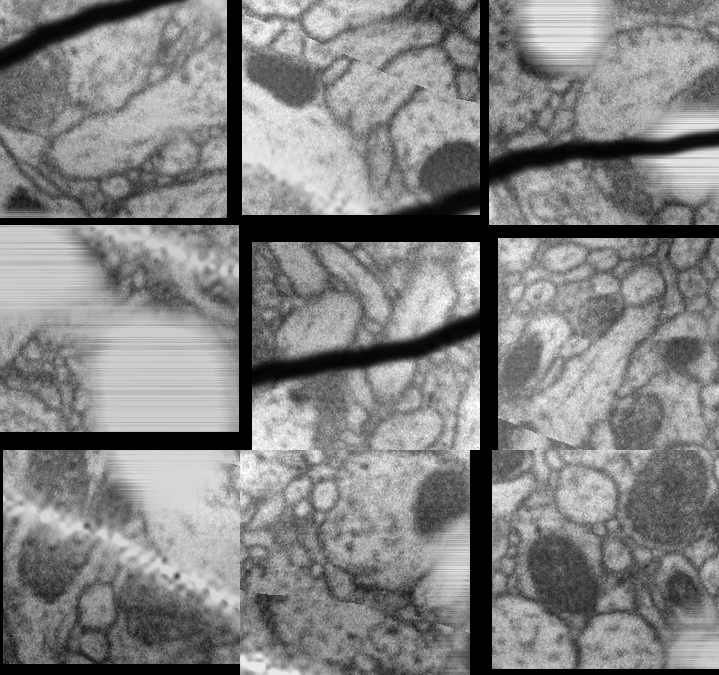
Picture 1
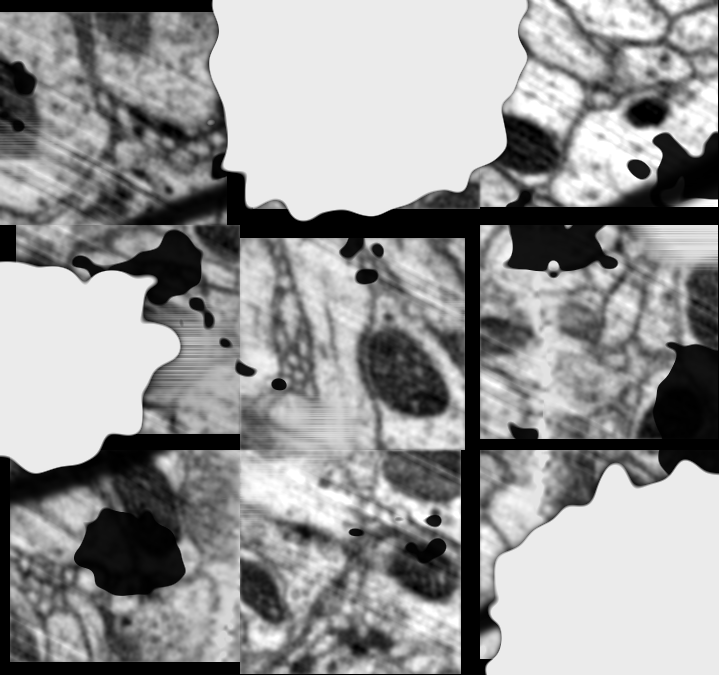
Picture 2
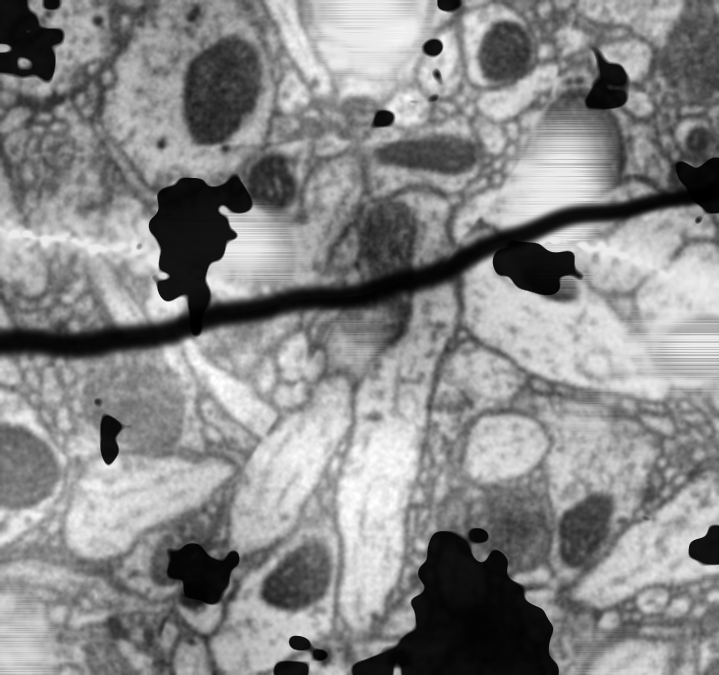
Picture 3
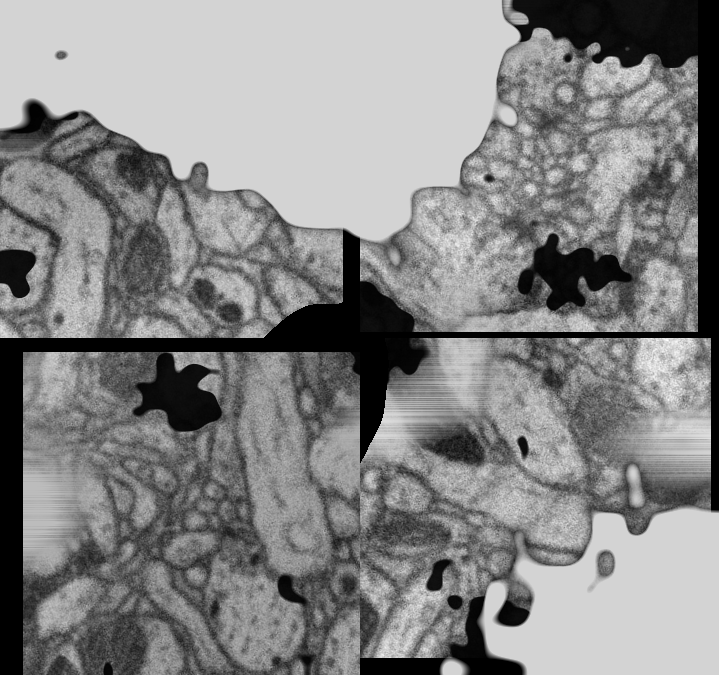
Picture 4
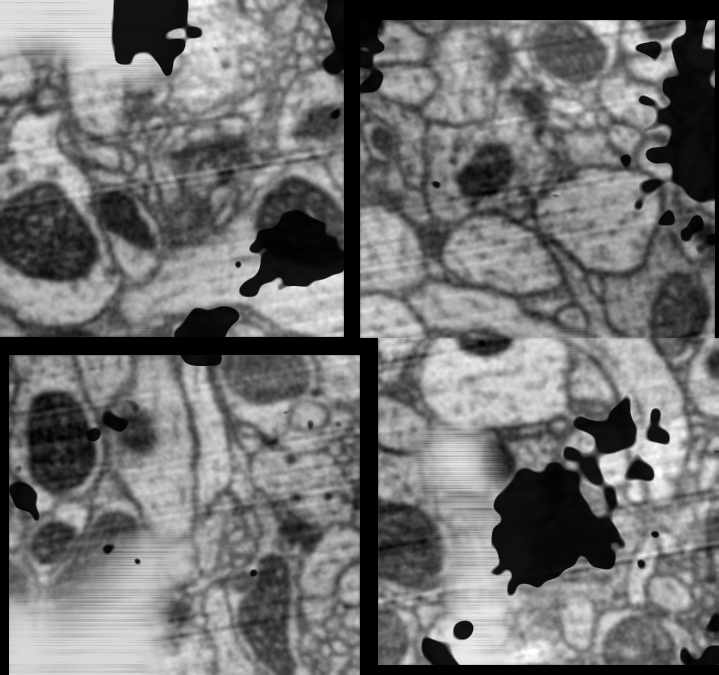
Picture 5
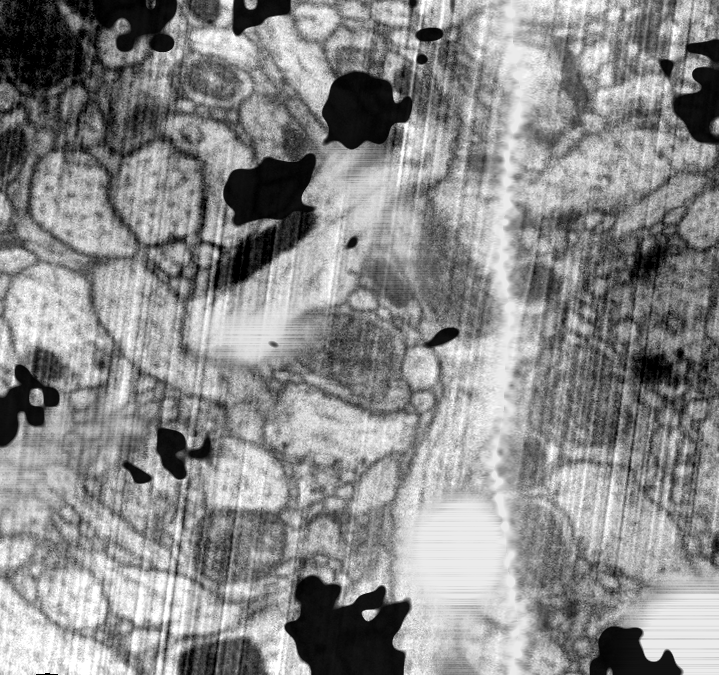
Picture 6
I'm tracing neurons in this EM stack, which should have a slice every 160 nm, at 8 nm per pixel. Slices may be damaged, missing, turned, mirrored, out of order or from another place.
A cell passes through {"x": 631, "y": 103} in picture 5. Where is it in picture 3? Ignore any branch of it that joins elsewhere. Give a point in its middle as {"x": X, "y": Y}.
{"x": 445, "y": 66}

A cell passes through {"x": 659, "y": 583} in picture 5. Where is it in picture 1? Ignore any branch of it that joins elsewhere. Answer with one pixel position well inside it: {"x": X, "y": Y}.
{"x": 406, "y": 436}

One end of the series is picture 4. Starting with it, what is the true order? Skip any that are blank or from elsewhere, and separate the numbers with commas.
4, 6, 1, 3, 2, 5

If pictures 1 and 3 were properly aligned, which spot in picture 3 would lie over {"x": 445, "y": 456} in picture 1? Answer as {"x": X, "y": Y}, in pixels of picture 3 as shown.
{"x": 228, "y": 38}

